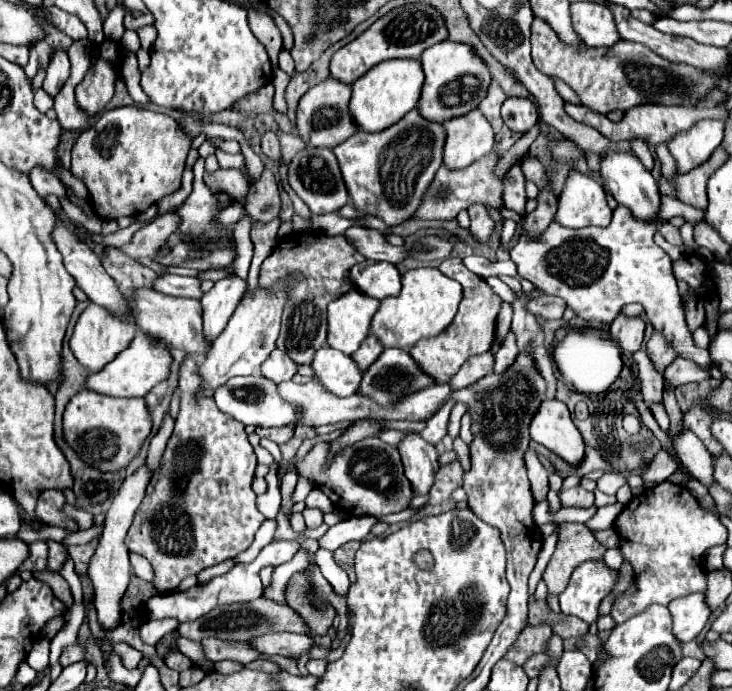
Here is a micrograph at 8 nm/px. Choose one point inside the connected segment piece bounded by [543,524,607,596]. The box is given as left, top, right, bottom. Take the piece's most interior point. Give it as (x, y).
(575, 544)

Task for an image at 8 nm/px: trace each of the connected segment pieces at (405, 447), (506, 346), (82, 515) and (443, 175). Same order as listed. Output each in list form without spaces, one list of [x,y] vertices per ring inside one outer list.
[[[409,432],[409,436],[405,436],[399,444],[399,452],[403,458],[405,476],[413,486],[413,496],[429,494],[439,470],[439,452],[435,446],[425,442],[417,432]]]
[[[509,332],[507,338],[503,340],[497,356],[495,356],[495,366],[493,366],[493,370],[495,370],[495,372],[505,372],[505,370],[515,362],[515,356],[517,356],[517,354],[519,354],[519,350],[517,350],[517,344],[515,344],[515,334]]]
[[[65,506],[65,510],[71,514],[71,518],[73,518],[73,520],[77,520],[79,528],[87,530],[87,528],[91,528],[91,526],[93,526],[93,516],[91,516],[89,512],[84,510],[75,510],[73,506]]]
[[[491,150],[487,156],[479,158],[475,164],[463,168],[463,170],[451,170],[445,164],[437,170],[431,186],[427,188],[419,208],[409,216],[415,220],[455,220],[461,210],[467,210],[473,204],[489,206],[497,212],[503,210],[503,180],[505,176],[495,176],[495,166],[501,160],[501,154],[497,150]]]

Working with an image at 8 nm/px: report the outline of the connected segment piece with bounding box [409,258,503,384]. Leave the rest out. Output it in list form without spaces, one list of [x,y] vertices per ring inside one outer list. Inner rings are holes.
[[[445,258],[439,266],[439,270],[457,280],[463,286],[463,300],[459,304],[459,312],[455,316],[455,320],[449,324],[447,330],[443,330],[439,336],[429,338],[429,340],[419,340],[411,350],[409,356],[423,368],[423,372],[427,372],[437,384],[445,384],[449,382],[455,372],[459,372],[459,368],[467,362],[467,358],[483,354],[491,348],[493,340],[495,340],[495,320],[499,314],[499,308],[503,304],[503,300],[489,288],[489,284],[479,278],[477,274],[469,272],[463,264],[461,258]]]

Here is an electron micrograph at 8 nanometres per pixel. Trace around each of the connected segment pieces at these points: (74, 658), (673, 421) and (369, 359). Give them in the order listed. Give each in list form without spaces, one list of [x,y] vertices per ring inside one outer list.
[[[79,642],[71,644],[71,646],[65,646],[63,648],[63,654],[61,654],[61,666],[69,666],[73,662],[79,662],[79,660],[85,660],[85,646],[81,646]]]
[[[665,382],[665,392],[663,392],[663,401],[665,409],[670,419],[670,430],[673,432],[673,438],[679,434],[677,430],[681,428],[683,414],[680,411],[676,397],[675,386],[669,386],[669,382]]]
[[[369,334],[369,336],[363,340],[361,348],[353,354],[353,360],[357,362],[357,366],[359,366],[361,370],[367,370],[367,368],[381,356],[383,350],[385,350],[385,348],[379,344],[379,340],[377,340],[373,334]]]

